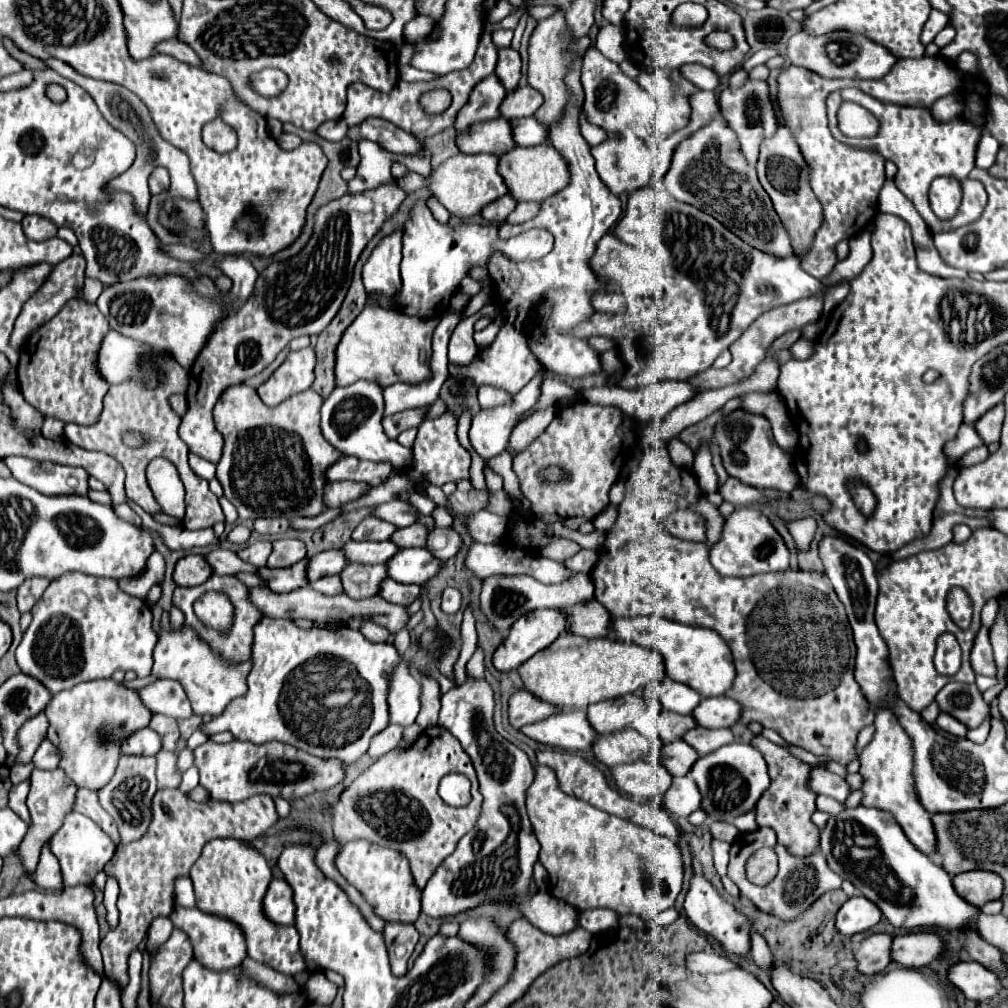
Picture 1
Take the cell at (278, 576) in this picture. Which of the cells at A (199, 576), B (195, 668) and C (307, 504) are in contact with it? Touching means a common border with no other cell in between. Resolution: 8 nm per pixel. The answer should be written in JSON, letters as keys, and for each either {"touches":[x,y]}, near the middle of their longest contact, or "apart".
{"A":"apart","B":"apart","C":"apart"}

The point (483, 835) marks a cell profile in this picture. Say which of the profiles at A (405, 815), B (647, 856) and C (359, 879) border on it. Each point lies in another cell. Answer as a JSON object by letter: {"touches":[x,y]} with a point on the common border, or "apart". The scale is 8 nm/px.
{"A":{"touches":[478,792]},"B":{"touches":[528,815]},"C":{"touches":[420,901]}}

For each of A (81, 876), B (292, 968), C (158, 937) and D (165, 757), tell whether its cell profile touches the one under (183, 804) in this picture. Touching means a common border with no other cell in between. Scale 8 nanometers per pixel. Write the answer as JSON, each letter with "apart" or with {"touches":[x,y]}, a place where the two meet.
{"A":{"touches":[111,858]},"B":{"touches":[212,840]},"C":{"touches":[154,919]},"D":{"touches":[168,788]}}

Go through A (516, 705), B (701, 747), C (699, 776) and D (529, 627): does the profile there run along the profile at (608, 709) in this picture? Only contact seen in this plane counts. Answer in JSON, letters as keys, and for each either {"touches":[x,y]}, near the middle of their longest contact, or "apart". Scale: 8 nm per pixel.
{"A":"apart","B":"apart","C":"apart","D":"apart"}

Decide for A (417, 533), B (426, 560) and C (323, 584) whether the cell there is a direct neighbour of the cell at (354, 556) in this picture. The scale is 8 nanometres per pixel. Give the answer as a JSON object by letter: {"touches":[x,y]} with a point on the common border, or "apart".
{"A":{"touches":[393,543]},"B":{"touches":[391,556]},"C":"apart"}

